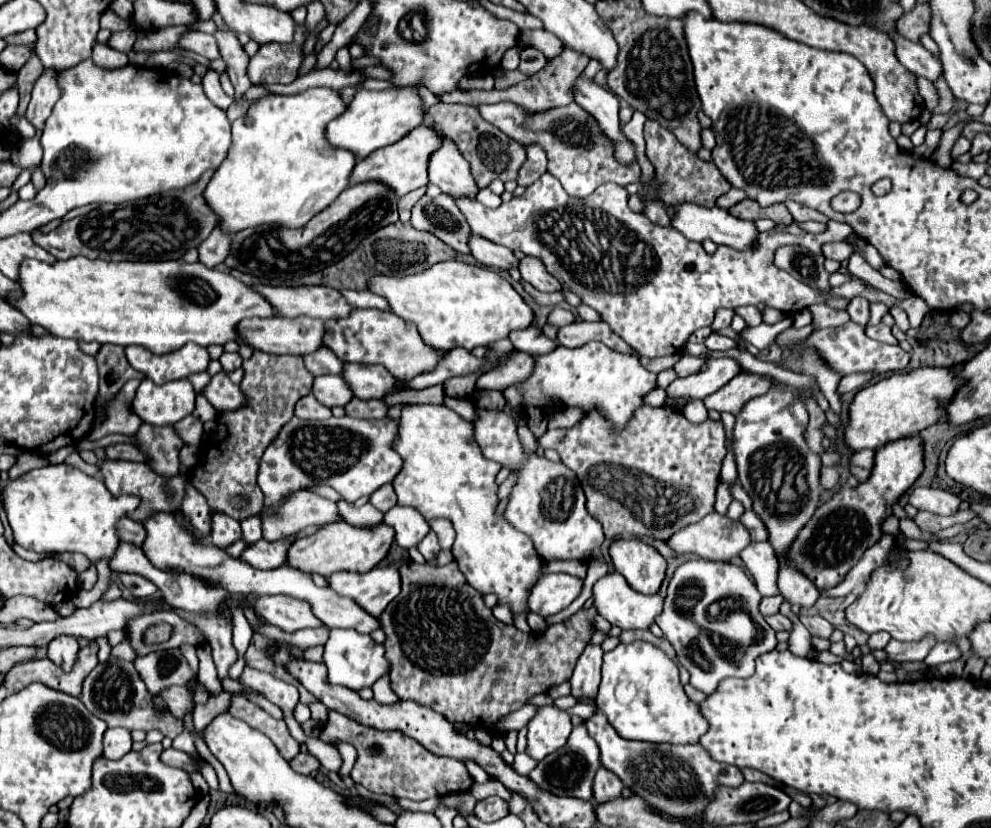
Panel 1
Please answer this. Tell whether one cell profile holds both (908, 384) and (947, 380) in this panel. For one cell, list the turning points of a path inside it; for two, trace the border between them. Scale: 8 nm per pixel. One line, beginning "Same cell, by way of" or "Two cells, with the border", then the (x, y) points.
Same cell, by way of (912, 383)

